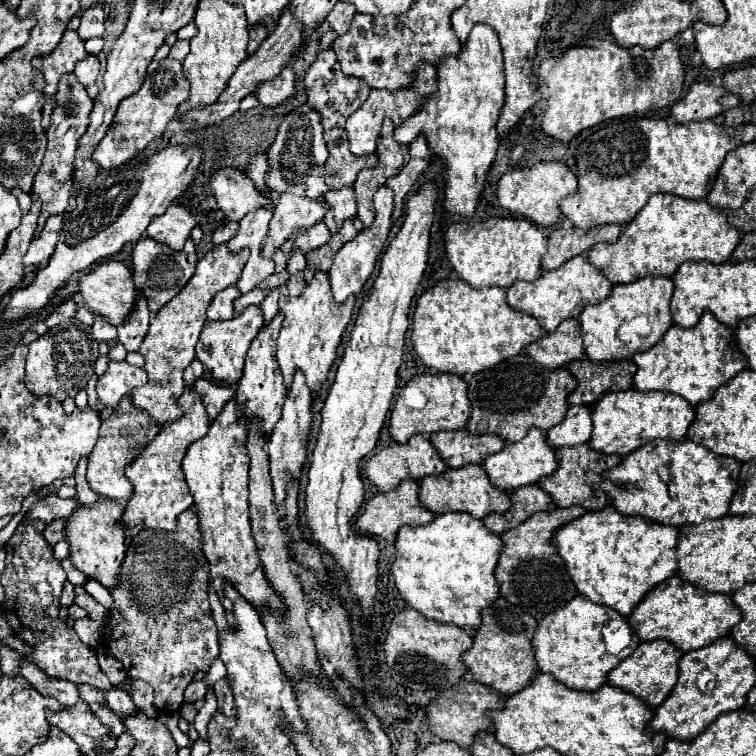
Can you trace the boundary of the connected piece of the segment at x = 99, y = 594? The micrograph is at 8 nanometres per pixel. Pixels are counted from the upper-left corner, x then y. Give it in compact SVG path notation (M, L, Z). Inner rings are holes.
M87 578L87 582L83 584L83 588L97 600L97 602L101 602L105 608L109 608L111 606L111 594L97 582L97 580L93 580L93 578Z

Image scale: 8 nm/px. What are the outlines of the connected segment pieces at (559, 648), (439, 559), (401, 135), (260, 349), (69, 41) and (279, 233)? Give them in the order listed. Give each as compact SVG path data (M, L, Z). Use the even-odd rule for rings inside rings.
M575 596L573 600L569 600L569 604L543 616L531 640L539 670L553 674L559 682L567 684L567 688L573 690L597 690L599 686L603 686L607 682L607 672L615 668L621 658L631 654L607 654L601 638L601 626L607 618L619 618L619 614L607 606L591 602L585 596Z
M449 512L449 514L435 514L435 518L425 526L401 526L395 538L395 552L397 558L391 566L391 574L395 578L395 586L407 606L421 612L425 618L455 624L461 628L477 628L481 624L479 612L489 606L499 596L499 586L495 582L493 570L499 558L501 538L489 532L481 520L463 514L463 512Z
M475 24L473 30L469 32L467 42L463 42L461 52L457 56L443 56L439 64L435 66L437 70L437 90L421 102L419 110L405 120L399 128L395 128L395 140L399 144L411 144L419 134L427 136L429 148L433 154L445 158L447 162L447 186L445 186L445 202L443 206L453 212L453 214L463 214L463 216L473 216L479 194L483 190L483 180L485 174L495 158L497 146L499 146L499 134L497 134L497 118L499 110L503 106L503 56L497 40L497 32L485 24Z
M279 310L277 316L271 322L263 324L261 332L257 332L257 336L253 338L253 344L247 352L247 358L245 358L243 376L237 382L237 402L243 402L245 416L249 416L249 418L259 416L263 420L263 432L267 432L267 434L271 434L275 422L279 420L281 406L287 396L287 388L283 384L283 376L281 376L281 368L277 364L277 352L275 352L281 322L283 322L283 312Z
M67 30L61 38L61 44L57 44L57 48L51 54L45 54L41 58L41 72L47 80L45 96L53 96L57 92L59 78L65 72L71 72L75 62L79 62L87 56L83 46L85 46L85 42L79 38L77 30Z
M291 192L279 194L279 200L275 204L273 218L269 222L269 232L265 238L265 244L261 248L261 254L265 258L271 258L273 252L297 230L313 226L315 222L323 220L327 208L319 200L301 198Z

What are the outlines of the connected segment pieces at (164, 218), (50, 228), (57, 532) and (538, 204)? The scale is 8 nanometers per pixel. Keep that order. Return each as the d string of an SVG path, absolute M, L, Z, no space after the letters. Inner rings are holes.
M171 204L165 214L155 216L151 220L147 228L147 236L171 246L173 250L181 250L193 226L195 226L195 218L183 206Z
M59 214L47 218L43 230L31 238L29 250L23 256L25 266L41 266L45 260L51 258L55 244L57 244L59 230L61 230L61 222L63 222L63 216L59 216Z
M53 520L53 524L49 524L47 528L45 528L45 540L53 546L53 544L57 544L59 540L63 540L65 536L63 536L63 528L65 528L65 522L63 520Z
M539 162L529 168L515 168L505 172L497 182L499 204L505 210L523 216L539 226L553 226L559 222L559 200L573 192L577 192L577 178L563 162Z

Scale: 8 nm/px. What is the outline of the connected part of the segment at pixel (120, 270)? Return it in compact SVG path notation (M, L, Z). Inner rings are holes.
M105 260L79 278L79 292L93 312L103 314L111 324L123 324L131 312L137 290L131 270L117 260Z

